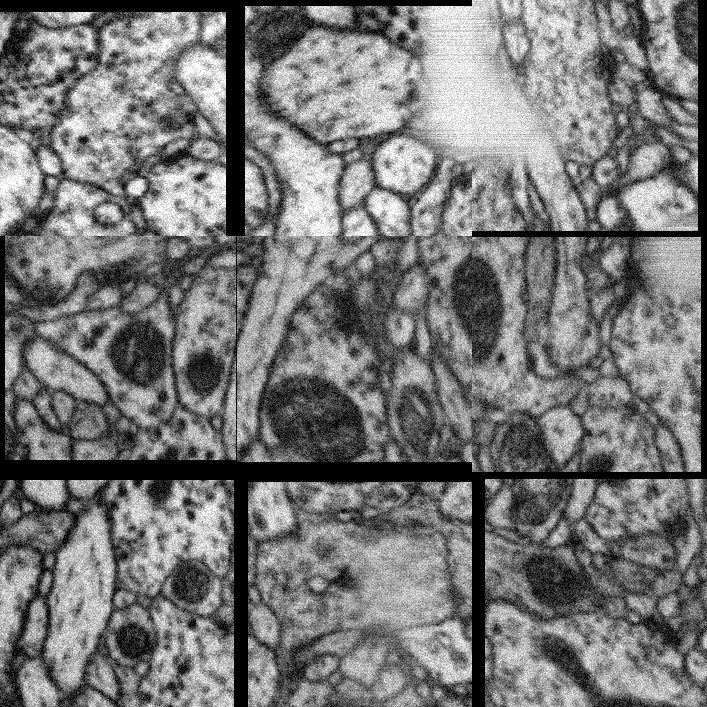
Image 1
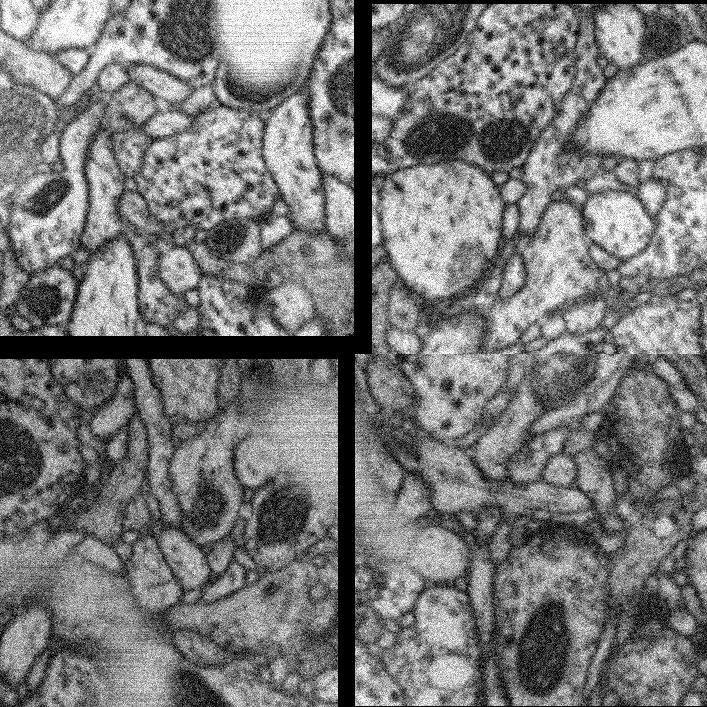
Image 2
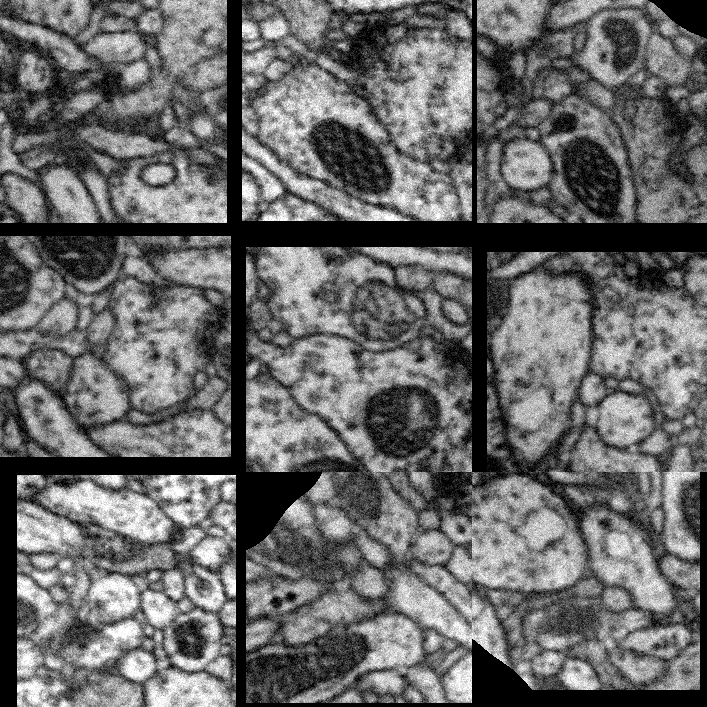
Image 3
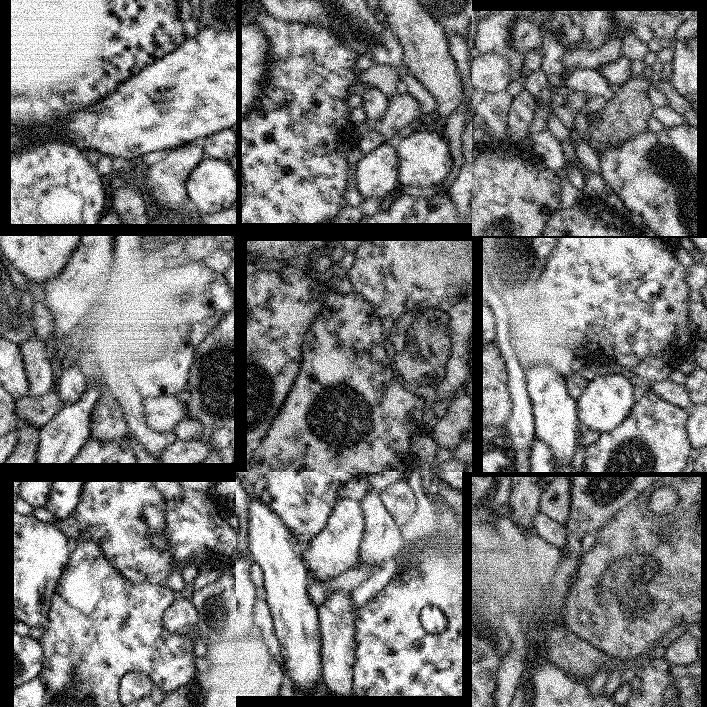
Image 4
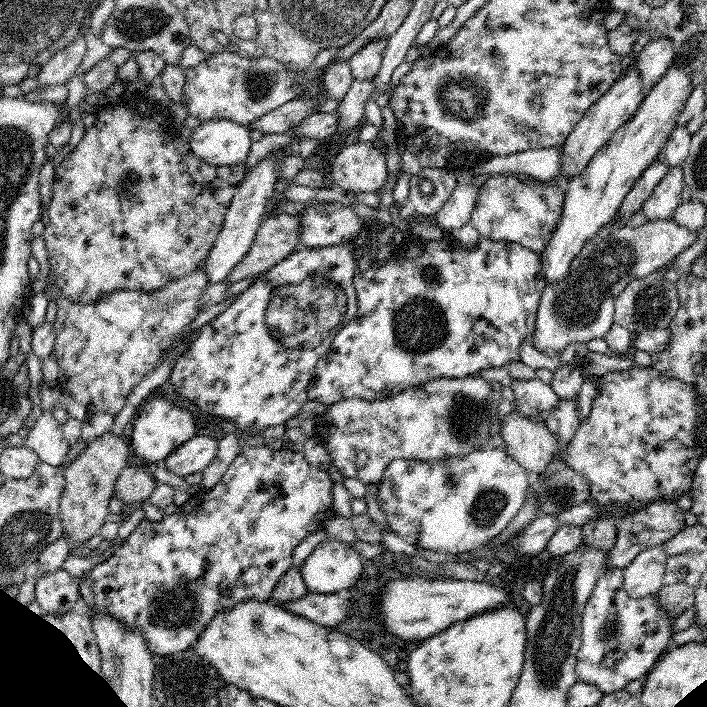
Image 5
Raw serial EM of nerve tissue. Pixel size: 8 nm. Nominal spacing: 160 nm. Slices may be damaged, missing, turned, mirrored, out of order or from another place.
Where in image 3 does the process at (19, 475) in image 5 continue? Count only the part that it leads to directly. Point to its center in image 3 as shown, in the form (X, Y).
(431, 547)

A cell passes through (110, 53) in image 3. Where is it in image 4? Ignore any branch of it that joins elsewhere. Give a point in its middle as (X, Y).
(545, 560)

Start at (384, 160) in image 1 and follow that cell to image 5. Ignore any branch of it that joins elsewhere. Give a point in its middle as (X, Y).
(160, 429)

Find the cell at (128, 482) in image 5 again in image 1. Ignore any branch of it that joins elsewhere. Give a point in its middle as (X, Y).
(358, 182)

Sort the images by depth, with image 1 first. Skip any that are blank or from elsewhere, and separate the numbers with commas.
1, 2, 3, 4, 5

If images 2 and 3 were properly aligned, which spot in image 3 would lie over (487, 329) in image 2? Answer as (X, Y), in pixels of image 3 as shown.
(618, 541)

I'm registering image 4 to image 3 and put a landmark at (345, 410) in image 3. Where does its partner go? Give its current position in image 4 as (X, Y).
(316, 366)

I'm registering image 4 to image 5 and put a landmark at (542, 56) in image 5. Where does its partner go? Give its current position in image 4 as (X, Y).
(427, 673)

